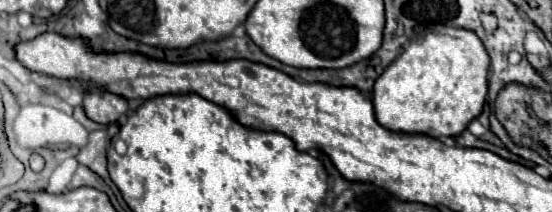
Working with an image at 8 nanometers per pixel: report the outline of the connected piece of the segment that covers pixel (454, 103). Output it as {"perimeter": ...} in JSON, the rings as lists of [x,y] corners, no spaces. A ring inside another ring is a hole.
{"perimeter":[[[447,25],[421,27],[415,37],[407,43],[409,47],[379,75],[373,85],[373,109],[377,121],[391,131],[401,133],[423,133],[429,137],[457,137],[469,121],[473,121],[487,99],[487,73],[489,73],[489,55],[477,37],[475,31]]]}

